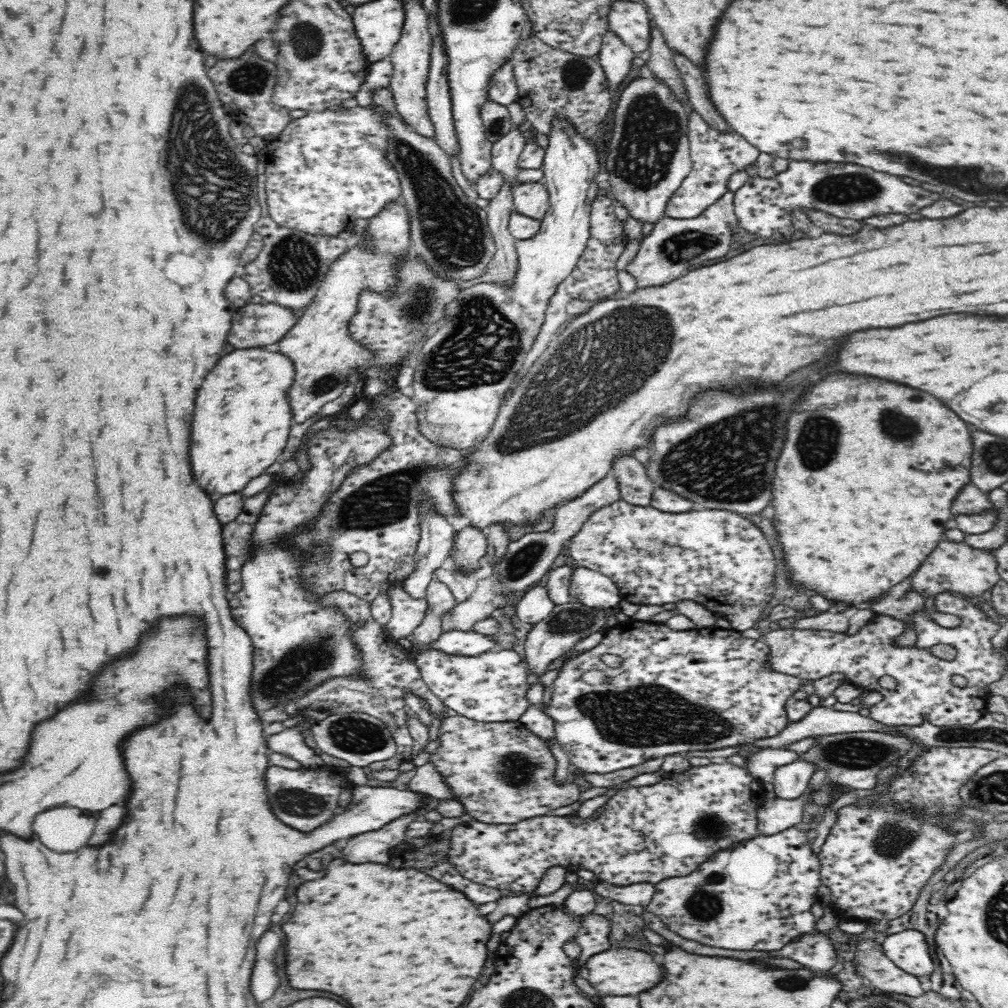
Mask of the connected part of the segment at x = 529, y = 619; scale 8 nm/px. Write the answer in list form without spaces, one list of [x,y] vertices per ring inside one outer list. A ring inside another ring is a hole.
[[[532,586],[514,606],[515,617],[524,623],[536,625],[550,617],[555,602],[548,595],[546,586]]]

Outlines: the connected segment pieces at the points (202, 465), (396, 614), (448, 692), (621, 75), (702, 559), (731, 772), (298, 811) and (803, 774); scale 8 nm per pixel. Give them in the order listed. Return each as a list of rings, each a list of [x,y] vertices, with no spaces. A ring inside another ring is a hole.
[[[266,348],[234,350],[218,360],[198,390],[192,418],[190,460],[198,486],[208,494],[232,494],[241,490],[282,454],[292,428],[288,390],[294,384],[292,359]],[[244,392],[244,394],[226,394]]]
[[[392,584],[380,594],[387,594],[390,598],[391,620],[383,628],[389,631],[394,638],[407,638],[412,635],[412,630],[416,629],[424,619],[426,612],[426,599],[414,599],[410,597],[402,588],[401,584]]]
[[[422,648],[421,650],[410,650],[414,665],[418,667],[418,672],[428,689],[442,701],[442,704],[452,708],[457,715],[470,718],[472,720],[489,722],[518,722],[519,718],[529,707],[526,692],[529,689],[527,682],[527,665],[522,660],[520,654],[511,649],[502,649],[493,652],[492,649],[476,654],[474,656],[456,656],[446,654],[437,648]]]
[[[609,28],[606,30],[596,59],[603,66],[610,89],[616,90],[627,75],[636,73],[632,65],[632,59],[635,56],[637,54],[627,44],[624,44],[620,37],[611,32]]]
[[[617,500],[610,503],[604,508],[600,508],[593,512],[586,522],[582,525],[582,528],[568,541],[565,549],[572,559],[576,560],[578,567],[583,567],[589,570],[594,570],[604,574],[606,577],[611,578],[614,585],[619,589],[621,599],[632,602],[632,604],[659,604],[662,606],[666,602],[678,602],[682,600],[692,600],[694,602],[702,603],[708,610],[715,612],[719,616],[726,614],[730,617],[730,623],[733,630],[740,633],[753,627],[754,622],[759,620],[762,616],[762,610],[764,606],[768,604],[768,601],[772,600],[774,594],[774,572],[776,572],[776,560],[774,554],[768,545],[766,536],[754,525],[750,520],[743,518],[740,513],[734,511],[702,508],[692,509],[684,513],[670,513],[664,510],[658,510],[653,506],[636,506],[630,504],[625,500]]]
[[[729,761],[691,766],[686,772],[667,774],[652,786],[620,789],[587,818],[573,814],[544,815],[505,825],[474,820],[457,824],[450,832],[449,856],[462,876],[505,894],[532,894],[553,866],[560,866],[568,872],[590,870],[600,881],[627,889],[634,883],[657,885],[666,878],[688,877],[718,850],[732,848],[736,842],[758,836],[757,810],[762,804],[762,785],[763,782],[754,778],[747,767]]]
[[[272,764],[266,769],[266,792],[274,814],[289,828],[302,833],[310,833],[330,821],[342,807],[338,804],[338,796],[349,790],[352,783],[346,779],[343,770],[327,765],[320,767],[304,767],[292,770]]]
[[[801,757],[790,762],[790,764],[776,768],[773,780],[775,796],[786,800],[800,798],[806,792],[808,781],[816,772],[816,768],[819,768],[819,766]]]

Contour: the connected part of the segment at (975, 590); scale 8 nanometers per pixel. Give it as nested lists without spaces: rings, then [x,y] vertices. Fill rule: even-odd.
[[[942,540],[930,551],[926,560],[908,578],[912,582],[911,591],[919,592],[925,597],[937,596],[944,592],[969,596],[980,596],[992,589],[1001,579],[997,572],[997,564],[988,550],[974,549],[961,542]]]

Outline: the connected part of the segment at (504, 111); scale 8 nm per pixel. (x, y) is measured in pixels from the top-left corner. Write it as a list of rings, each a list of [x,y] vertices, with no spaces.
[[[485,99],[480,108],[480,118],[485,130],[485,136],[490,143],[494,144],[508,135],[513,129],[513,122],[508,108],[498,104],[492,99]]]

